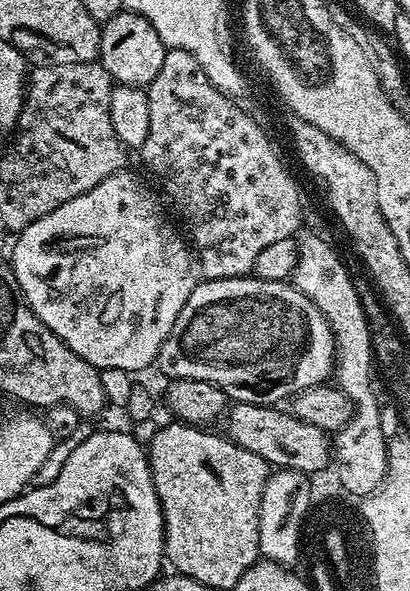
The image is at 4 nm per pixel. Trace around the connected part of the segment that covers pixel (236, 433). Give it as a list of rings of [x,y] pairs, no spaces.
[[[235,402],[230,405],[226,420],[227,439],[245,450],[253,450],[253,454],[261,454],[261,458],[265,458],[265,462],[276,469],[291,468],[304,475],[313,476],[315,472],[321,472],[326,467],[328,469],[332,463],[333,444],[328,433],[317,426],[301,422],[282,407]]]

